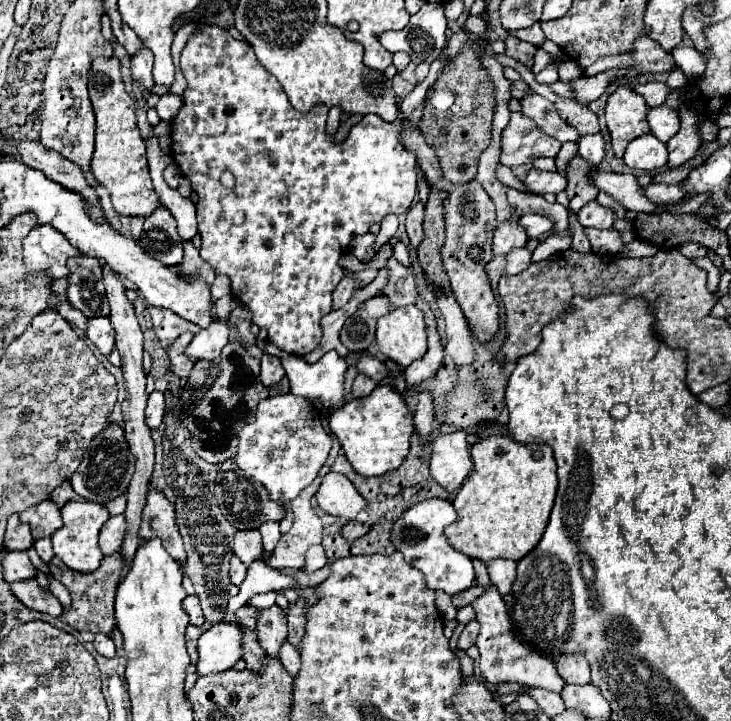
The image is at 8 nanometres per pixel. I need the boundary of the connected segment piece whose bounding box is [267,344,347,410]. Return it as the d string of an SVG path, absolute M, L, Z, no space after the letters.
M267 344L267 352L271 352L273 356L279 356L279 360L281 360L285 372L287 372L287 378L291 382L291 392L295 396L303 396L311 402L319 398L319 400L323 400L323 410L337 410L337 408L343 406L343 378L345 378L347 364L337 352L327 352L315 364L307 364L301 356L287 354L287 352L283 352L281 348L277 348L273 344Z

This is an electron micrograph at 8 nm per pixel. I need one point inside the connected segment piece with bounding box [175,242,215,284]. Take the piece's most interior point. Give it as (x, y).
(193, 265)

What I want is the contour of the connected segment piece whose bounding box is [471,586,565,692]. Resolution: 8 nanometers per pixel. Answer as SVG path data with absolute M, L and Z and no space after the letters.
M489 586L485 590L485 594L481 598L477 598L471 604L477 612L477 622L481 624L479 636L477 636L477 648L481 652L479 658L479 668L481 668L481 676L487 684L499 686L503 682L515 682L521 686L531 686L531 688L545 688L551 692L561 692L565 686L565 680L557 674L555 662L551 662L549 658L541 656L539 652L535 652L527 642L521 642L515 638L513 634L513 622L509 616L509 608L505 604L505 600L501 598L501 594L497 592L495 586Z

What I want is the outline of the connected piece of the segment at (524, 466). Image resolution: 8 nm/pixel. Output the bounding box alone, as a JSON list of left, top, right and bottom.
[445,436,557,564]

